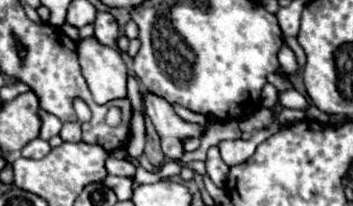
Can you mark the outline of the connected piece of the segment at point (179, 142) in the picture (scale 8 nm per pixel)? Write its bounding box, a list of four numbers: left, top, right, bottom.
[145,93,203,159]

